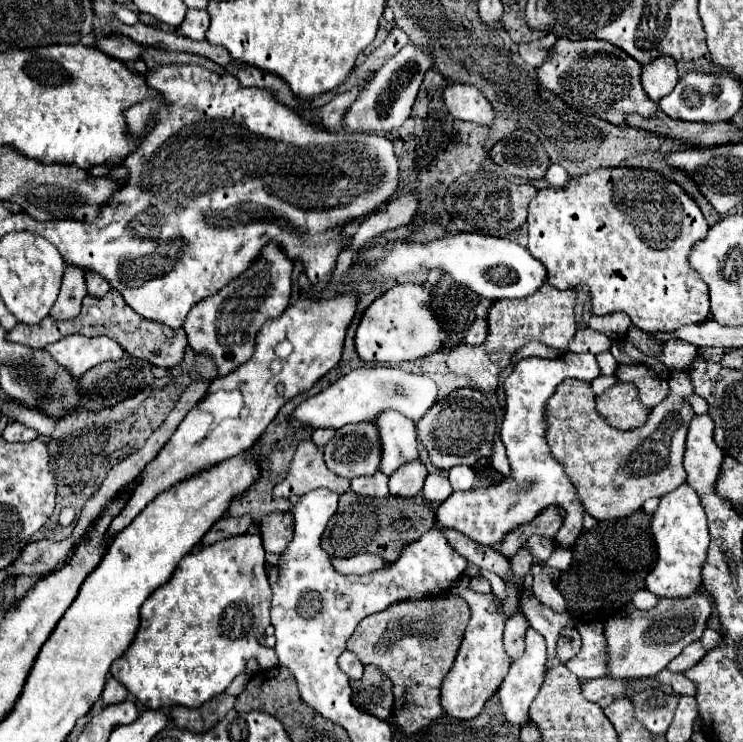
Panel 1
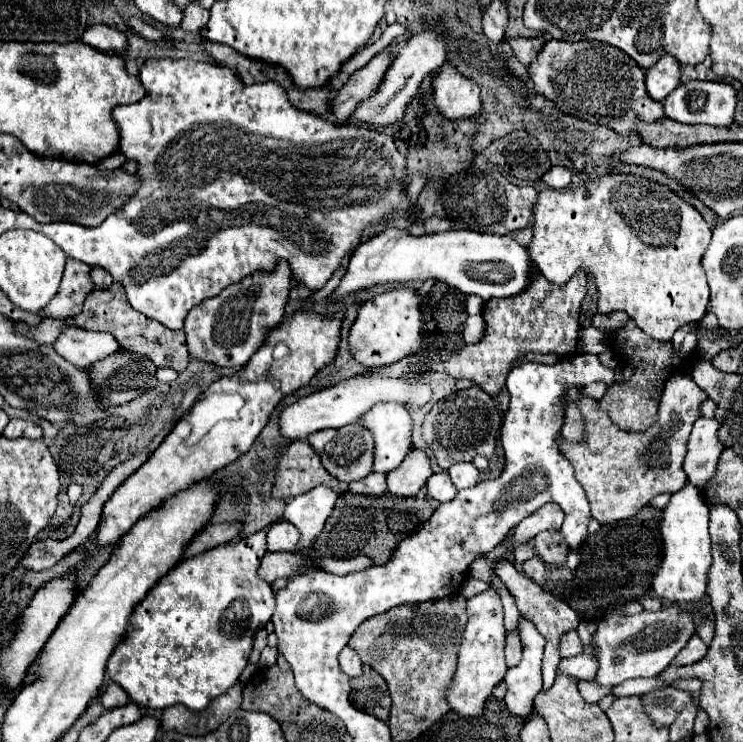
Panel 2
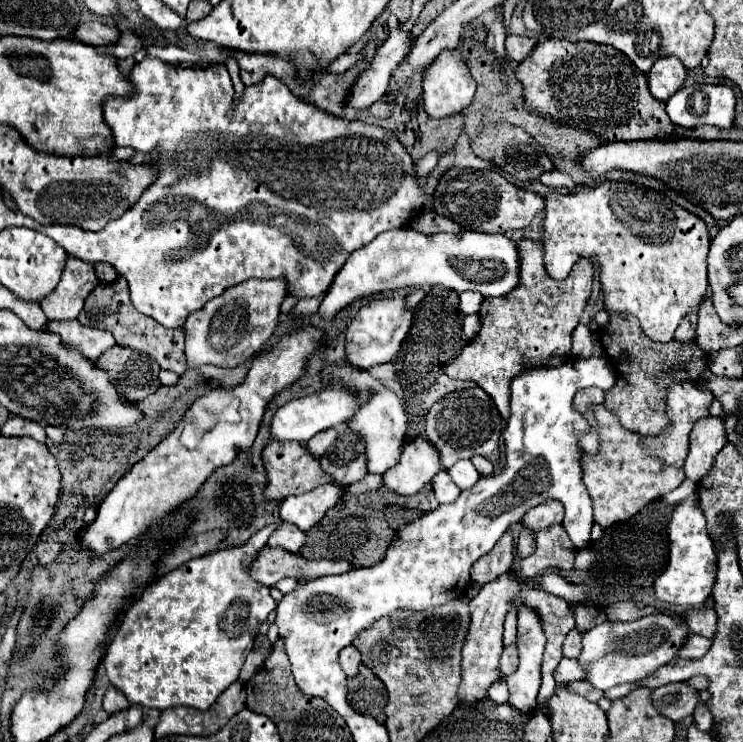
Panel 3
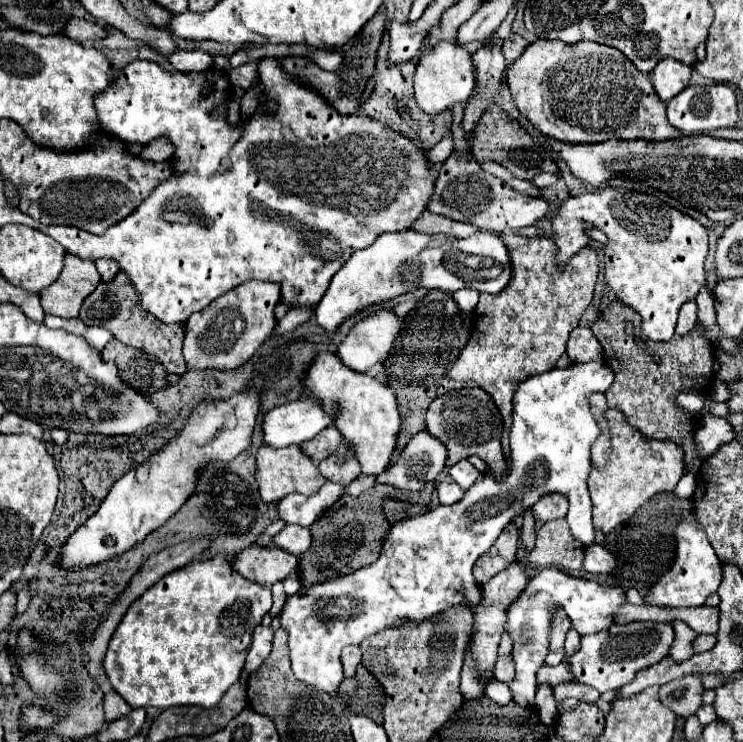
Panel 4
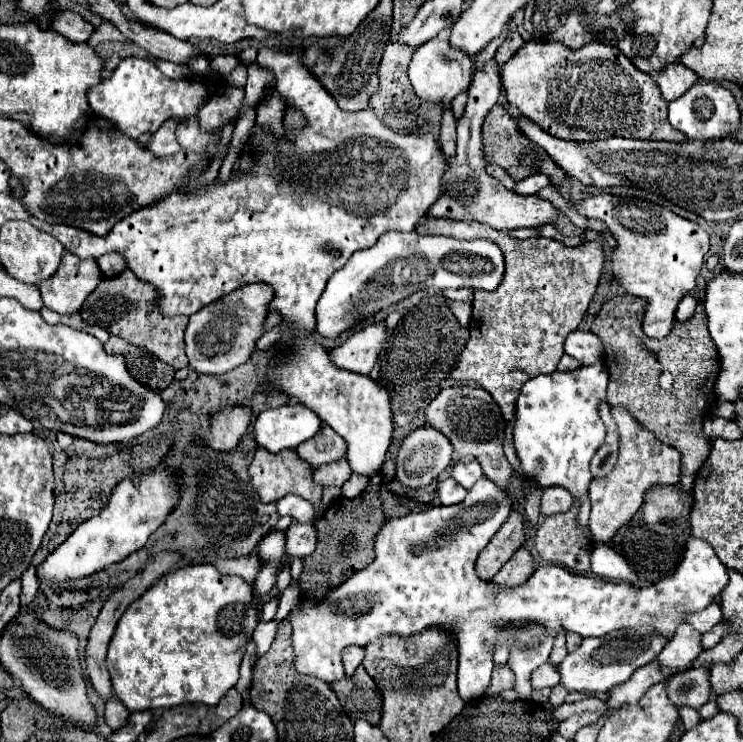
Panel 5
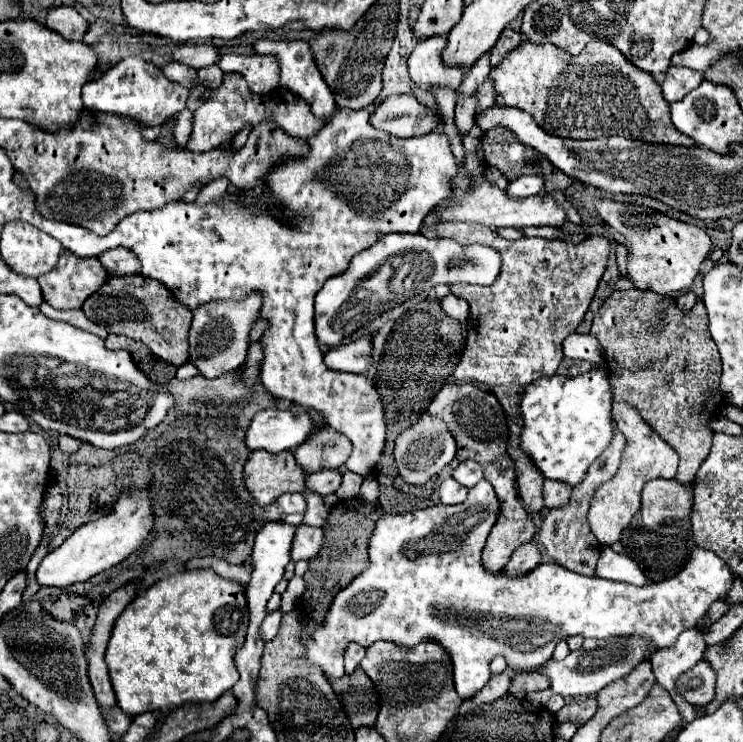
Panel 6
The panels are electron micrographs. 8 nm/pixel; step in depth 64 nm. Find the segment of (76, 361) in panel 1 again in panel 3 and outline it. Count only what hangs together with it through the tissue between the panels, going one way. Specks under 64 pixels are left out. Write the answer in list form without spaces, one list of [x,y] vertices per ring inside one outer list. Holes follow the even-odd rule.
[[[49,320],[47,329],[60,334],[68,346],[78,348],[88,360],[96,360],[104,350],[116,344],[110,332],[83,326],[78,320]]]

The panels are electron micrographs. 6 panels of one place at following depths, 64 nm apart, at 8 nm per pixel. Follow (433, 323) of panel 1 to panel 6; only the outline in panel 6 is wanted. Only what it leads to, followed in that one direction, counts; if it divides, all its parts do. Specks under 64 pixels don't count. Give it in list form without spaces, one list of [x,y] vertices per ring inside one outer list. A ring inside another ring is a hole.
[[[362,336],[350,344],[328,350],[324,354],[324,364],[336,372],[366,372],[370,368],[370,338]]]

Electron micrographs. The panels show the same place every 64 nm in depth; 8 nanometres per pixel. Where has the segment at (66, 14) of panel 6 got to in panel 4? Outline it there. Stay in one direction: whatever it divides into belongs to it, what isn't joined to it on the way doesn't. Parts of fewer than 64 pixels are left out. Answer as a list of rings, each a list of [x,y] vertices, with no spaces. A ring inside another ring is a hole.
[[[68,20],[68,24],[64,26],[64,34],[76,42],[88,42],[88,40],[102,40],[106,36],[106,30],[94,22],[88,20]]]

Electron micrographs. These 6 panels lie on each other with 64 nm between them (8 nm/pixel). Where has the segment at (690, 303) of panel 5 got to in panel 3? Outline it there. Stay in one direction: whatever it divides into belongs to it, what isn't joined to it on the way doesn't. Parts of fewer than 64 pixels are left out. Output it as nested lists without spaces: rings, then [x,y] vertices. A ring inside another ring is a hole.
[[[688,312],[688,314],[690,314],[688,318],[680,320],[680,326],[676,328],[676,334],[674,334],[674,338],[680,342],[690,342],[696,336],[696,314],[692,314],[692,312]]]

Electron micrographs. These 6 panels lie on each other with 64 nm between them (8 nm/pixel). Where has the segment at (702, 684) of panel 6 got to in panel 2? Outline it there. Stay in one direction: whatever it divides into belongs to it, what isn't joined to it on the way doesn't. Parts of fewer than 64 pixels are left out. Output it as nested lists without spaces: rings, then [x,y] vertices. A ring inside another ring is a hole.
[[[666,686],[662,690],[654,690],[642,696],[644,710],[650,714],[656,726],[670,726],[692,700],[694,698],[690,692],[678,690],[674,686]]]

